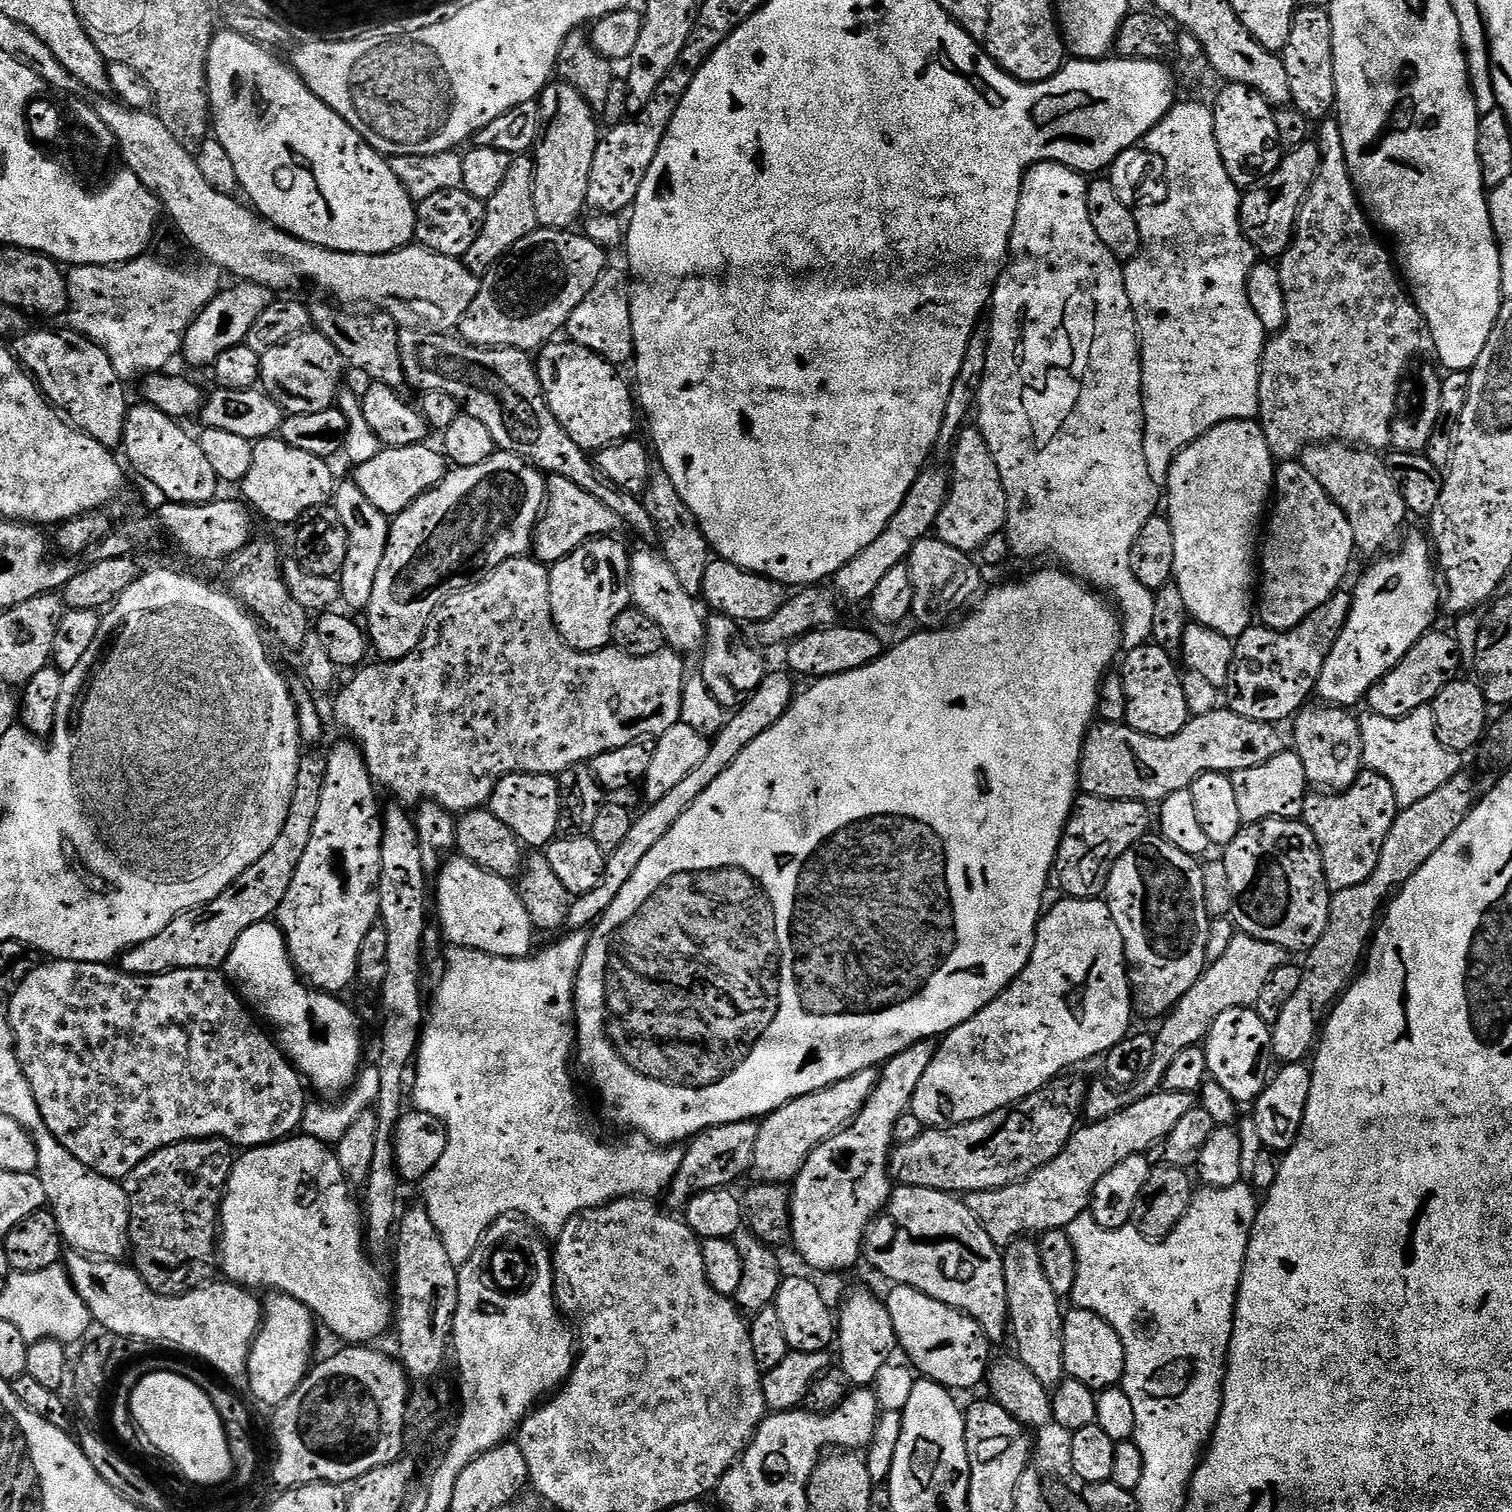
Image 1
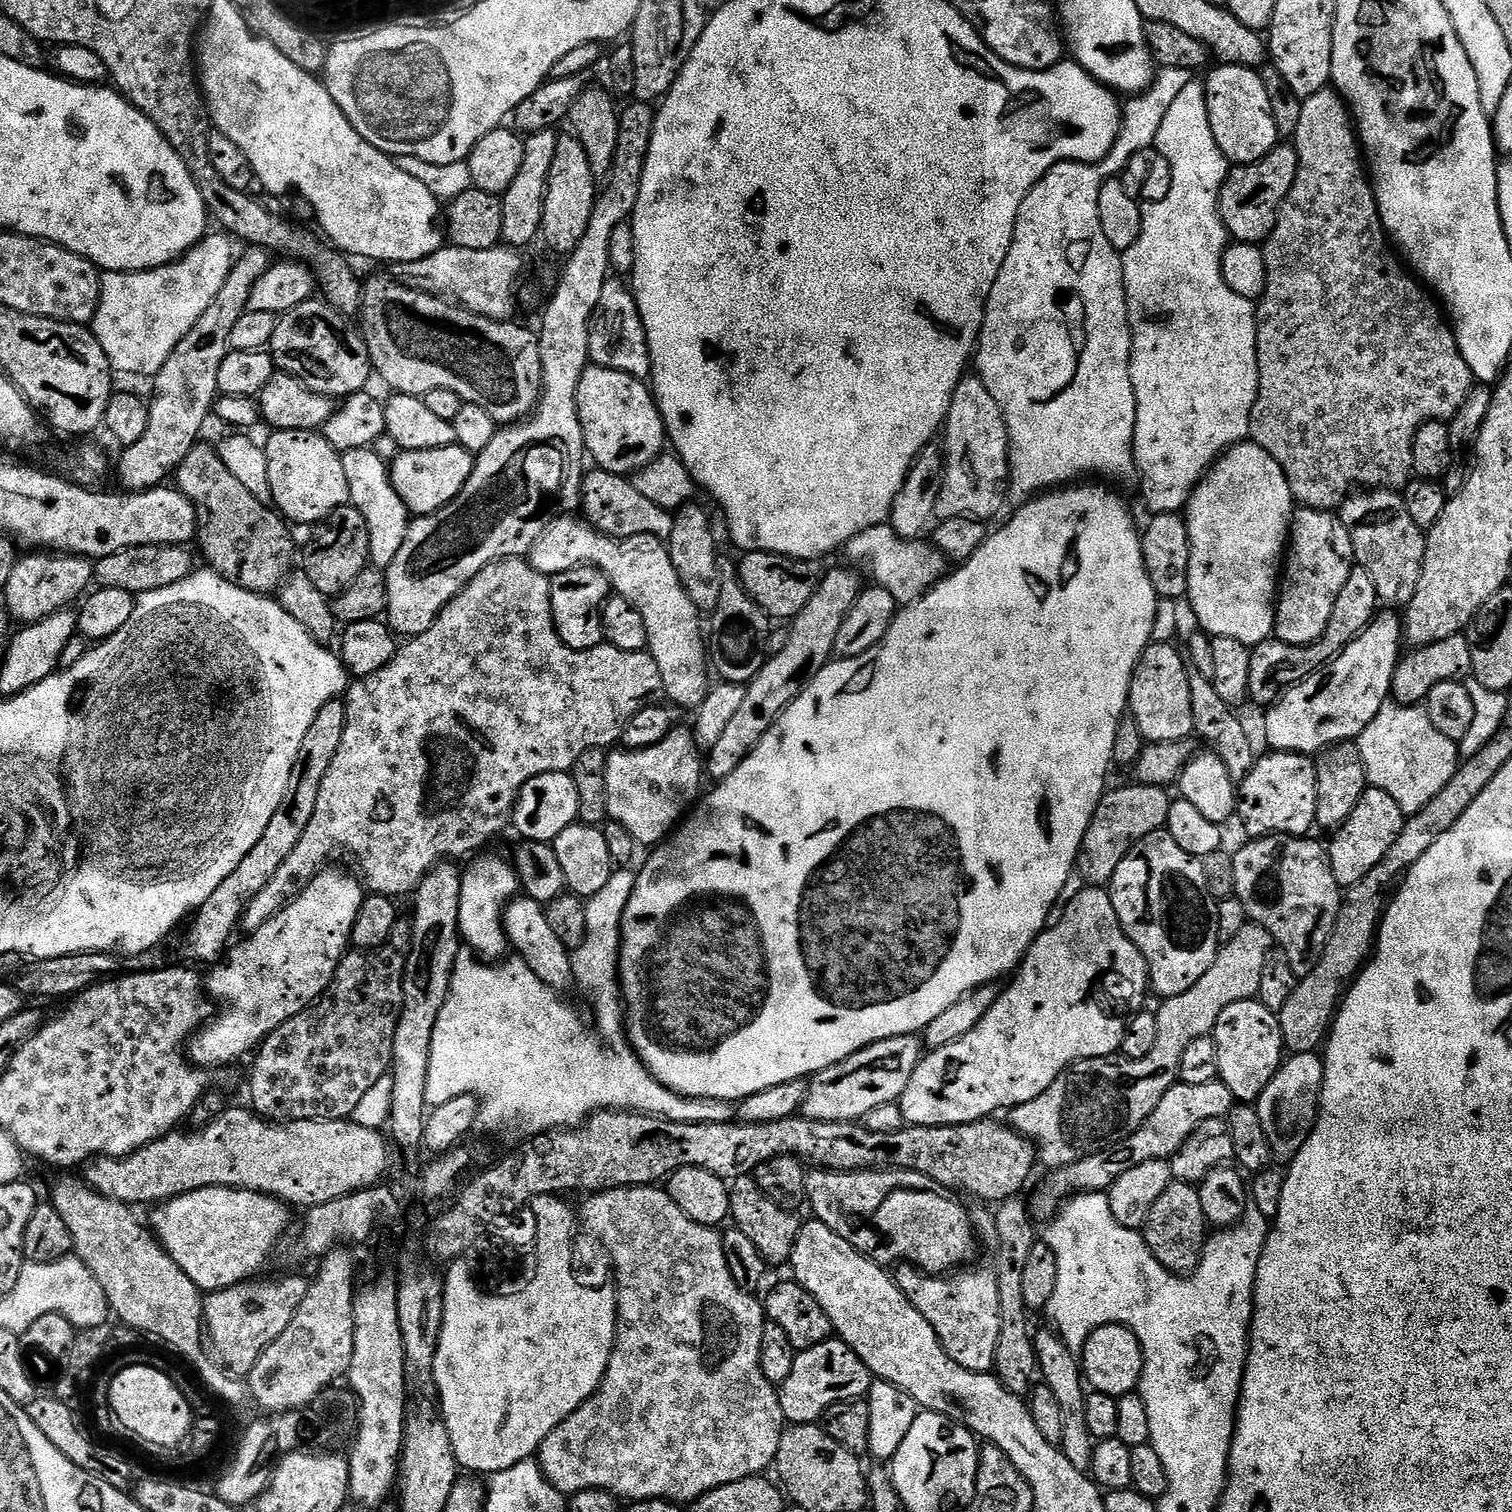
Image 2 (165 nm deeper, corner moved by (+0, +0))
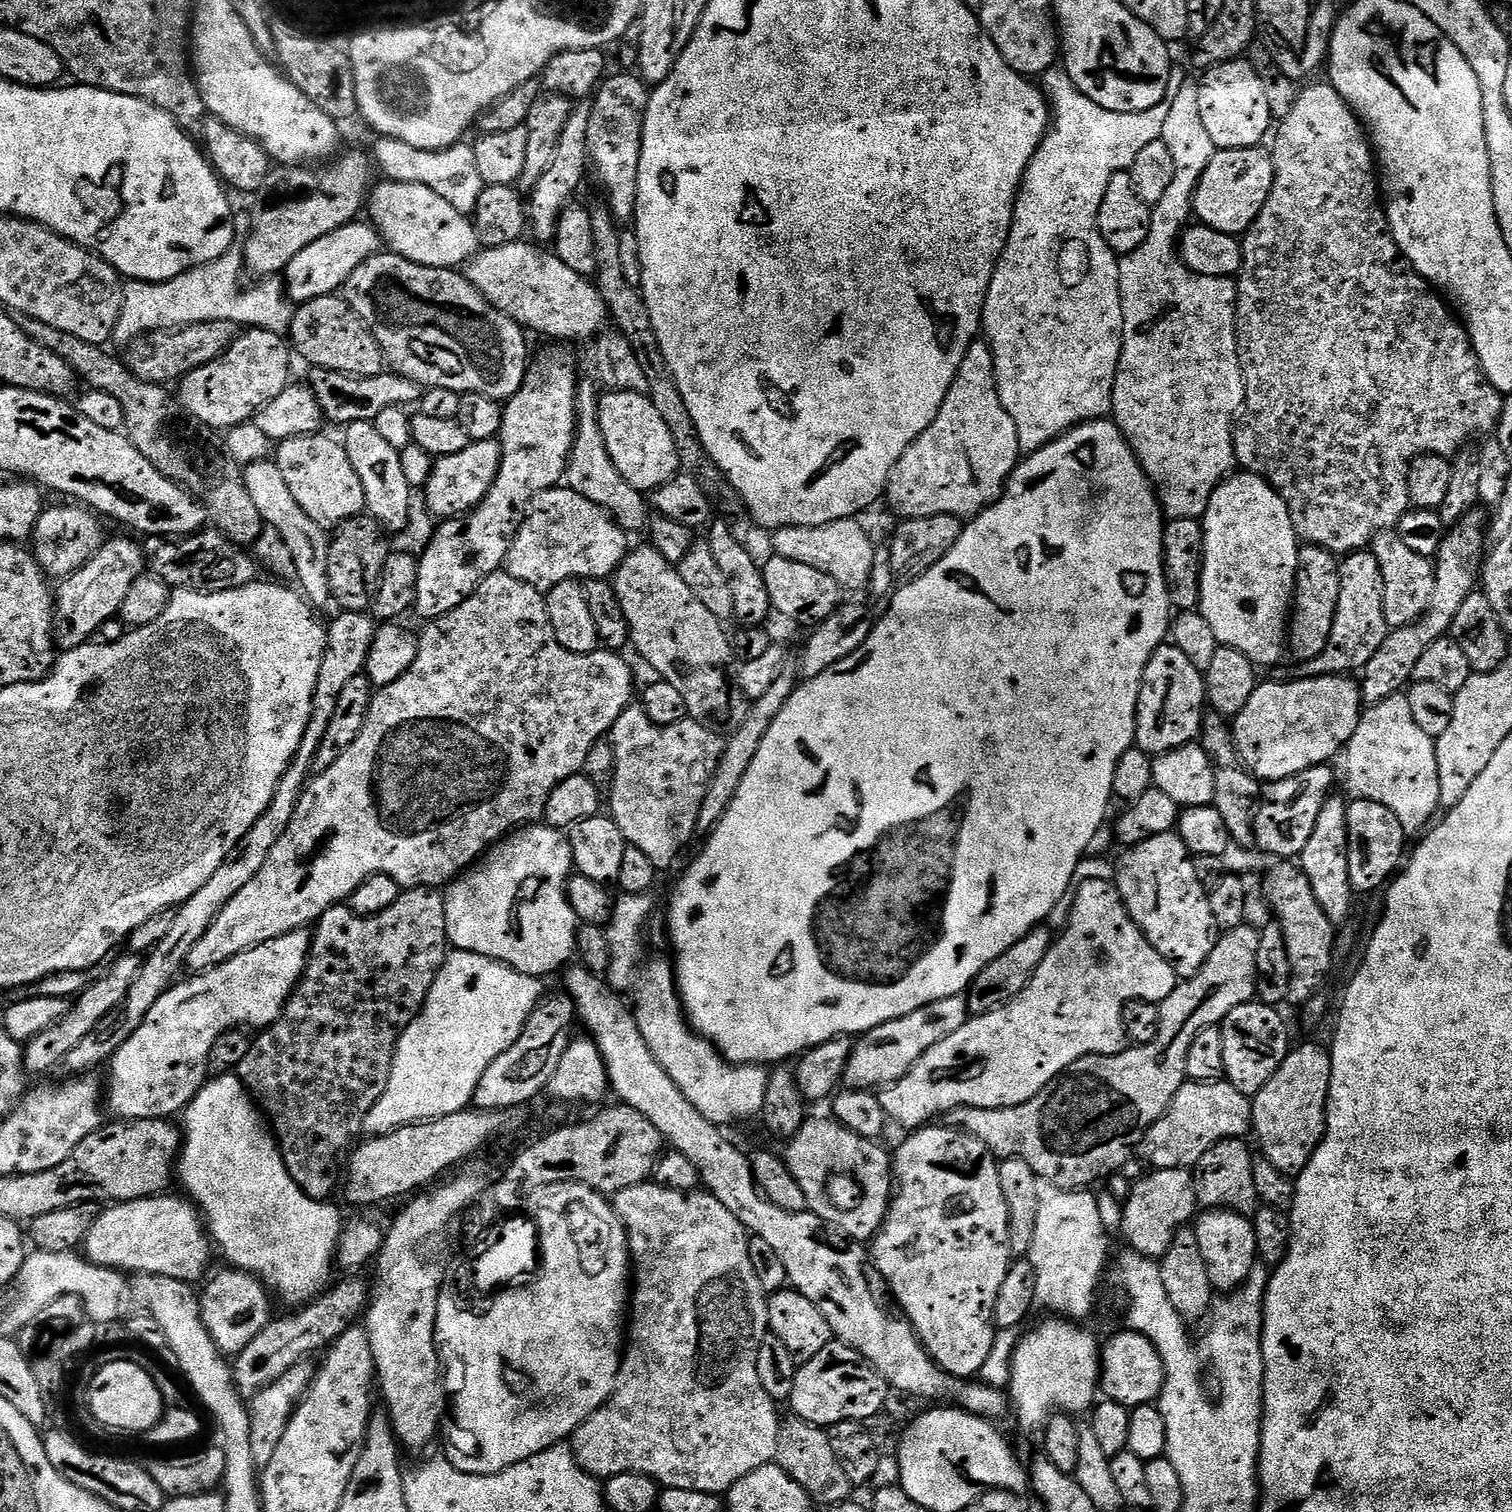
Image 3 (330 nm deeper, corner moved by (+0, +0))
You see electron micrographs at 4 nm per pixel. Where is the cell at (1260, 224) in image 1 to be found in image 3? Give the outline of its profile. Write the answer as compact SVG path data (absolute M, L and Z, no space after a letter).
M1267 147L1254 148L1221 148L1213 152L1209 164L1202 171L1192 195L1192 211L1195 219L1203 227L1213 228L1222 234L1230 234L1237 238L1243 237L1249 226L1262 214L1262 206L1266 206L1266 198L1270 198L1270 190L1274 186L1274 162L1271 151Z

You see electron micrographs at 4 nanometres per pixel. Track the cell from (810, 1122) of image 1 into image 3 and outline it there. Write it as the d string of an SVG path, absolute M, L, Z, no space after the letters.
M961 994L930 1002L922 1006L922 1010L914 1010L914 1014L894 1018L894 1022L886 1022L864 1033L853 1043L843 1083L848 1088L861 1090L887 1088L888 1085L903 1078L912 1069L914 1062L918 1062L918 1058L922 1058L926 1050L930 1050L930 1046L938 1046L942 1038L950 1038L954 1030L962 1030L962 1026L969 1018L968 998L967 995Z

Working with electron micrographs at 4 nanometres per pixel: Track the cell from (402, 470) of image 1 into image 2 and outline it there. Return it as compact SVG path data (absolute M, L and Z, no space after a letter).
M458 443L438 450L401 451L390 464L392 486L413 517L429 516L457 496L475 465L473 453Z

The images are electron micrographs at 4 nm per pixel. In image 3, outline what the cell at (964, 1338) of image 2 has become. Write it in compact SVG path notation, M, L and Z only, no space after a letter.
M925 1126L915 1129L900 1145L892 1156L894 1169L895 1188L892 1203L888 1209L888 1218L880 1227L879 1232L870 1241L870 1260L875 1271L892 1287L896 1295L895 1303L899 1311L912 1323L912 1331L924 1344L925 1350L931 1354L932 1361L942 1370L946 1370L951 1376L961 1378L979 1377L982 1370L982 1362L990 1358L992 1343L996 1337L997 1329L992 1322L994 1314L994 1302L998 1302L998 1290L1002 1290L1002 1281L1006 1279L1012 1255L1009 1250L1009 1211L1006 1207L1006 1198L1003 1197L1002 1186L999 1185L998 1170L1000 1165L997 1157L978 1138L960 1131L958 1128L947 1126Z

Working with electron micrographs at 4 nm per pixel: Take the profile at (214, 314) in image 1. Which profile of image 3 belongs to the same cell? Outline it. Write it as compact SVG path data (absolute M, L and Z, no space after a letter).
M364 220L352 221L319 238L299 252L284 271L284 289L289 301L301 305L314 298L337 293L350 274L377 253L381 246L379 232Z

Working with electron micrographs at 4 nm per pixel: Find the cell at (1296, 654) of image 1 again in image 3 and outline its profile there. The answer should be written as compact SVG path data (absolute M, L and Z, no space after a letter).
M1370 550L1347 553L1340 560L1338 610L1334 614L1334 630L1330 630L1330 642L1326 642L1326 650L1322 650L1318 658L1303 665L1303 675L1315 678L1359 673L1366 662L1378 654L1378 646L1382 646L1389 631L1386 614L1382 614L1382 570L1378 570L1378 560Z

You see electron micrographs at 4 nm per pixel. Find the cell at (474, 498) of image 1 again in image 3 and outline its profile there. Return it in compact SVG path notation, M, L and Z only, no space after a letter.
M552 352L549 356L544 356L540 361L531 365L530 371L526 377L524 387L516 391L512 395L512 399L504 404L504 425L500 428L499 442L500 442L500 469L494 478L494 486L490 486L490 490L486 494L486 498L482 498L482 502L478 502L476 508L471 508L470 511L462 513L461 516L454 516L445 519L436 528L436 533L432 536L432 541L424 548L424 553L419 553L418 559L420 565L418 566L418 590L416 591L416 603L414 605L415 615L425 616L425 621L431 622L437 620L440 616L446 615L450 610L454 610L461 602L465 600L470 594L474 594L474 590L479 584L484 581L487 576L501 571L505 567L508 551L512 545L512 539L515 538L516 532L520 529L520 523L531 505L532 499L544 492L548 488L555 488L565 479L568 471L568 455L572 452L572 441L576 435L576 389L578 387L578 379L576 380L576 364L572 361L572 356L568 352Z

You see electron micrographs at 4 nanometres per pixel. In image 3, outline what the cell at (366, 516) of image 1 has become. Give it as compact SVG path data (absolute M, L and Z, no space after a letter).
M359 420L347 425L342 443L350 458L350 466L362 478L362 494L367 515L380 523L380 527L389 533L400 532L408 524L408 515L412 512L412 494L414 488L408 484L403 470L401 452L394 450L382 434L378 434L375 423L370 420Z

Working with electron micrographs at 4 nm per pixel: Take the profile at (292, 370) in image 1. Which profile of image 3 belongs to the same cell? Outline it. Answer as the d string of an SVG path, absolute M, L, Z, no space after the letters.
M336 294L314 298L293 311L290 344L295 355L299 359L301 356L312 368L345 372L351 376L379 376L386 368L374 334L347 301Z

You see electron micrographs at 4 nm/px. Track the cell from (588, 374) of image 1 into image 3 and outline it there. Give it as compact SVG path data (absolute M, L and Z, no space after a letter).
M609 391L601 395L598 422L602 426L602 438L606 438L606 450L610 450L614 466L618 466L618 474L622 474L622 478L626 478L634 490L651 494L680 472L674 437L662 414L658 414L654 402L650 402L645 393Z

